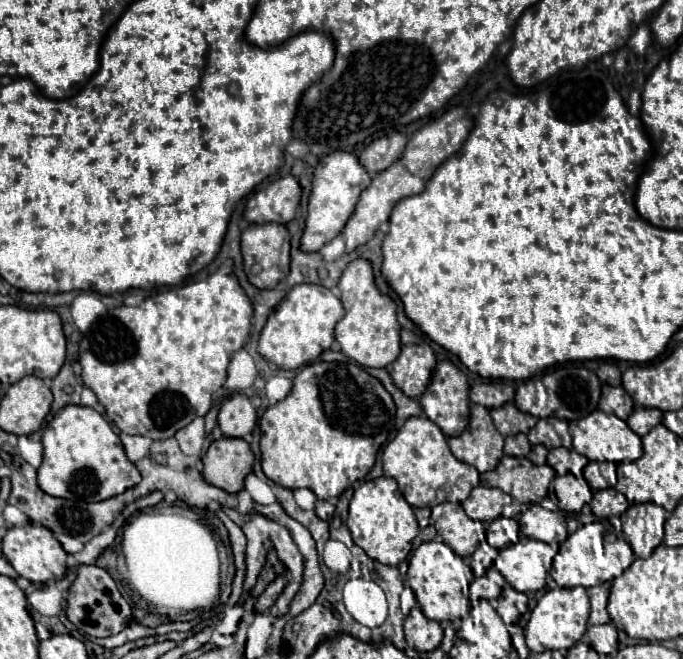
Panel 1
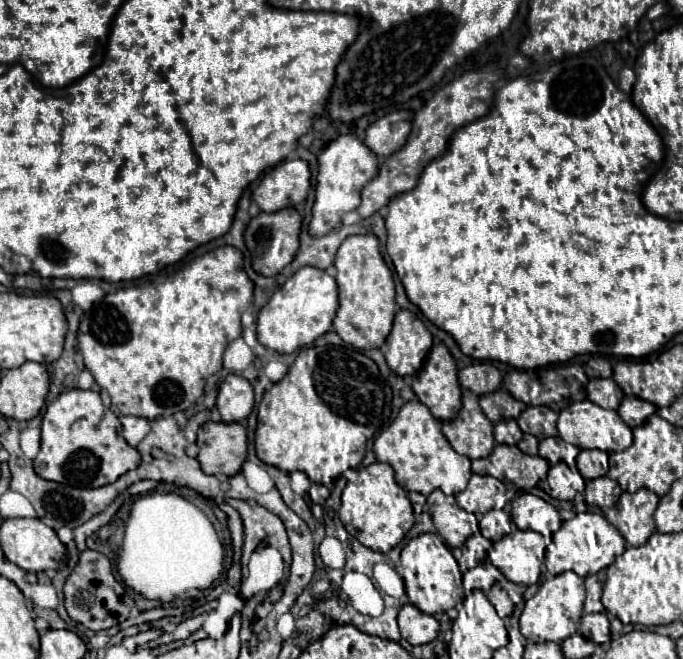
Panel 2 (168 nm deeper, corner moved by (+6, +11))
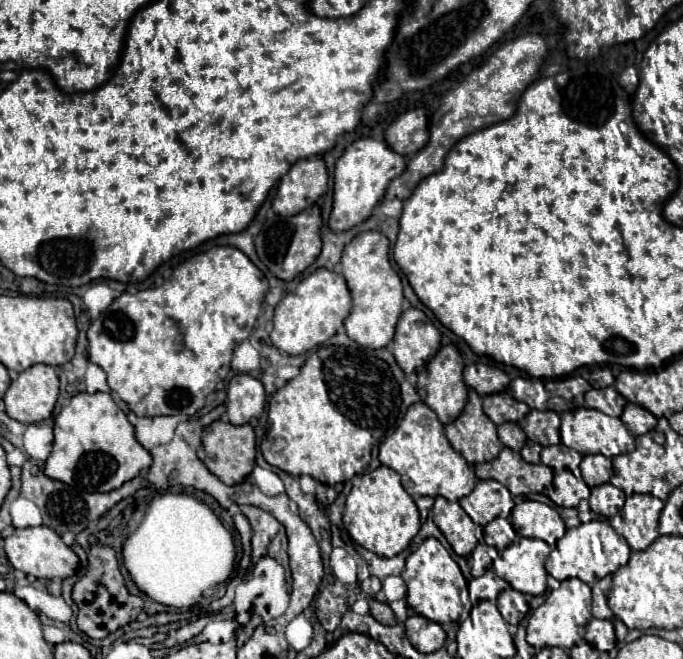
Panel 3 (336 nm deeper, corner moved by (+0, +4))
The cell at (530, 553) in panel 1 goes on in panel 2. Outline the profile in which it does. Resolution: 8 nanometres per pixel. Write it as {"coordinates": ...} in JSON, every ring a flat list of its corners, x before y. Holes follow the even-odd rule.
{"coordinates":[[515,530,511,532,509,536,503,536,501,540,497,540,489,552,489,560,493,562,495,568,501,570,501,574,515,582,515,584,525,584,525,586,531,586,531,584,537,584,539,580,539,574,541,574,541,562,539,558,544,558,545,565,545,550,547,550,546,544,543,544,543,536,533,532,533,530]]}

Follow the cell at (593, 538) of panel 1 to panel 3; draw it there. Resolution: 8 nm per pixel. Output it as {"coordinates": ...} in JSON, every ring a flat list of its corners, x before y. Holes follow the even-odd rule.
{"coordinates":[[589,521,589,523,581,523,575,529,567,529,563,539,559,539,559,543,555,543,555,547,549,546,552,551,545,563,545,569,557,581,577,577,585,583,595,583,599,579,603,579,605,575,611,575,619,567,623,567,631,555,627,541,621,535,617,535,607,521]]}

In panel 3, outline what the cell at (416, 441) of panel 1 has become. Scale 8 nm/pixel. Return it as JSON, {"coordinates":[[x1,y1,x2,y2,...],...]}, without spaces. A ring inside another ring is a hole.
{"coordinates":[[423,401,413,403,407,409,399,427,395,429,395,433,381,442,379,461,401,475,405,491,413,499,429,495,429,497,445,497,449,501,459,501,463,495,469,495,477,483,473,467,463,459,459,451,451,447,435,411,431,411]]}

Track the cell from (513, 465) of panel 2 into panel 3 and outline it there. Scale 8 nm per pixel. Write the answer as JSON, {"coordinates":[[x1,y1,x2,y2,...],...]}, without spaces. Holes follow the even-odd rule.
{"coordinates":[[505,447,493,461,477,463,475,475,479,479,495,479,503,483,511,495,541,493,553,481,553,471,549,467,527,463,509,447]]}

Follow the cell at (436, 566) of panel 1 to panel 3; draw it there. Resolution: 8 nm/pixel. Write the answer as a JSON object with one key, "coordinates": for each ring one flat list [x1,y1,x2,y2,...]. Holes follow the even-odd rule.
{"coordinates":[[433,537,425,539,421,543,421,547,407,557,401,577,407,585,407,605,417,615,423,615,439,625,459,619,459,615,463,611,461,592,468,590,468,581,459,569,459,565,449,555,449,551,437,539,433,539]]}

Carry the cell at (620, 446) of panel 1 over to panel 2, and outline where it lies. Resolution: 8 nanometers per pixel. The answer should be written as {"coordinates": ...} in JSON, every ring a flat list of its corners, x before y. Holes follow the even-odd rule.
{"coordinates":[[589,400,571,404,569,408,561,410,559,420,557,420,557,430,559,436,569,442,575,444,579,448,597,448,597,450,605,450,605,452,613,452,613,450,625,450,631,446,633,442,633,434,631,428,621,420,621,416,615,410,605,410]]}

